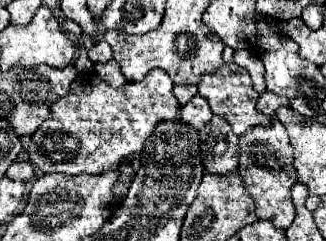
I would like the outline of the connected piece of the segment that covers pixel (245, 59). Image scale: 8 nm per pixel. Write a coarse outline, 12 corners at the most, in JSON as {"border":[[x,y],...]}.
{"border":[[248,49],[234,51],[234,63],[250,73],[256,89],[264,91],[264,65]]}

